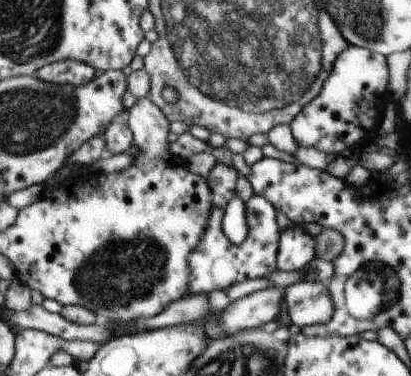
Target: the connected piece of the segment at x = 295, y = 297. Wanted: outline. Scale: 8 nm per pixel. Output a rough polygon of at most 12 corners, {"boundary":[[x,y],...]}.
{"boundary":[[327,282],[285,289],[285,315],[300,328],[335,313]]}

